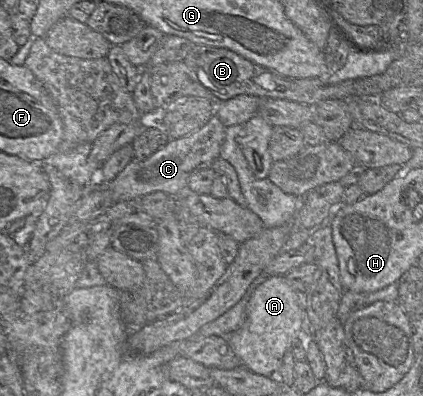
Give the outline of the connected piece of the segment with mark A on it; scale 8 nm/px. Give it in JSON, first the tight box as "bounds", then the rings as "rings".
{"bounds":[221,276,305,377],"rings":[[[269,276],[254,289],[247,303],[245,319],[241,327],[227,336],[221,336],[228,340],[243,367],[266,377],[278,376],[278,370],[285,352],[291,349],[294,341],[302,336],[305,309],[302,306],[301,295],[304,294],[295,291],[285,276]]]}

